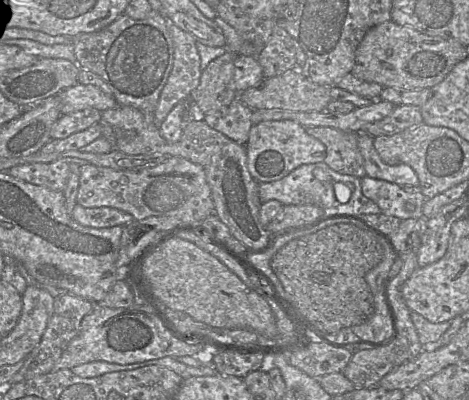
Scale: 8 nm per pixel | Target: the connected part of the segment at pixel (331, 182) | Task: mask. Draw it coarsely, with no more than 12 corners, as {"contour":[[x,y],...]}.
{"contour":[[324,162],[259,183],[261,204],[316,204],[324,216],[381,213],[361,179]]}

